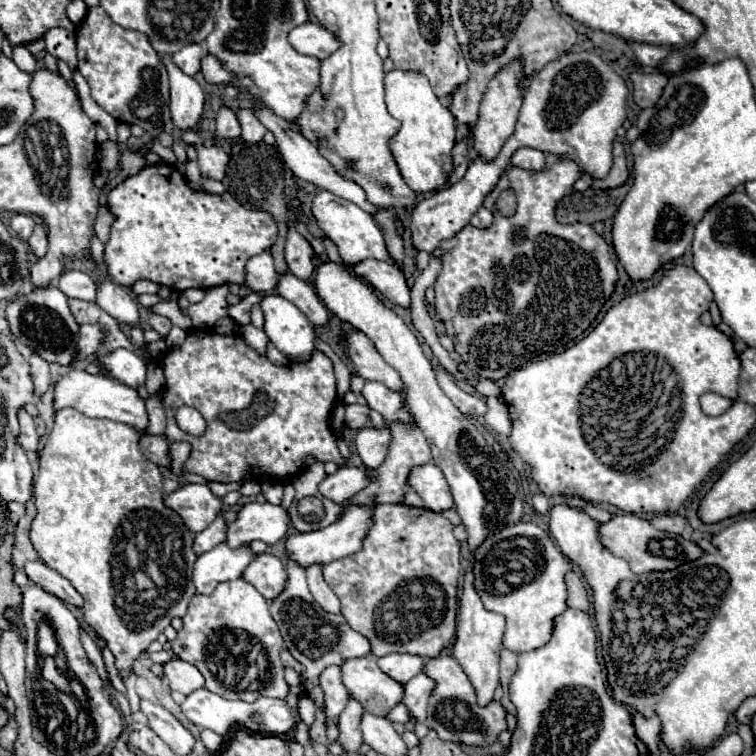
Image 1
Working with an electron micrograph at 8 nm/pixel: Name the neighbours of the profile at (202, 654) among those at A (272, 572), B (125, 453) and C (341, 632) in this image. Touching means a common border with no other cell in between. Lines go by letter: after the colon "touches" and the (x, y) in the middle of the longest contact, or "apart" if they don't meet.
A: touches (256, 588)
B: touches (187, 605)
C: touches (276, 624)

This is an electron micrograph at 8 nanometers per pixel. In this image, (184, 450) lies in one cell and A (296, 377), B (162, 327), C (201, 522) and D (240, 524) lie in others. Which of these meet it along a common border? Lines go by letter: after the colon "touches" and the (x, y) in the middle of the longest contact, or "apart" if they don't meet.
A: touches (185, 460)
B: apart
C: touches (196, 483)
D: apart

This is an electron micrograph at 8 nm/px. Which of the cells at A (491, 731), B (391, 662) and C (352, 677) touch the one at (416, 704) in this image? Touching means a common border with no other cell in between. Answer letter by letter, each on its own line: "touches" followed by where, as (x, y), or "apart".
A: touches (430, 694)
B: touches (413, 677)
C: touches (403, 692)

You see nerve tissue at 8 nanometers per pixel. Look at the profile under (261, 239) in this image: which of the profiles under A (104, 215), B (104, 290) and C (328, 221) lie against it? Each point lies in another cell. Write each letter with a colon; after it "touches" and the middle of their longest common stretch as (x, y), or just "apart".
A: touches (112, 222)
B: touches (118, 284)
C: apart

